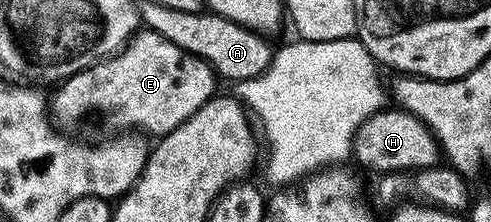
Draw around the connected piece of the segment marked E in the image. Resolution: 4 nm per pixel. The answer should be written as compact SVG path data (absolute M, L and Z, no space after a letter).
M139 31L114 57L98 61L91 68L82 69L80 73L74 73L62 82L54 90L55 98L50 98L49 109L53 114L55 128L72 139L98 143L104 139L118 137L124 131L142 131L158 139L188 121L206 101L216 96L215 81L217 82L215 70L200 57L169 43L169 39L161 35Z

